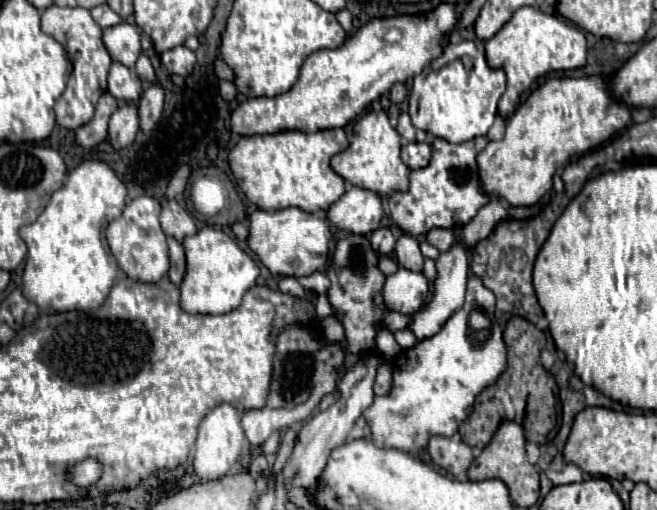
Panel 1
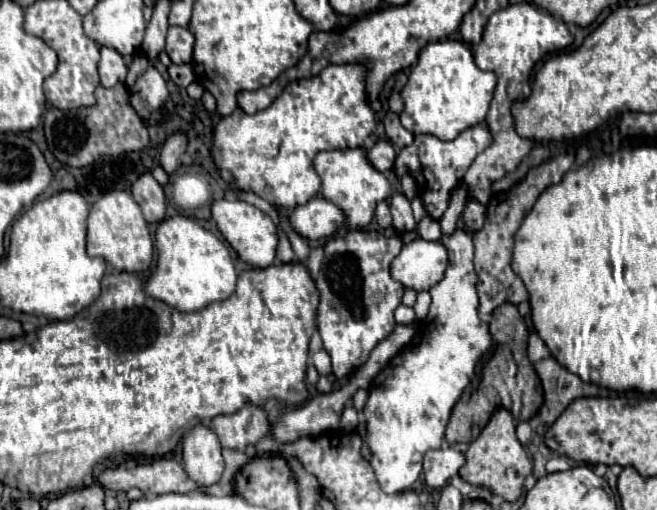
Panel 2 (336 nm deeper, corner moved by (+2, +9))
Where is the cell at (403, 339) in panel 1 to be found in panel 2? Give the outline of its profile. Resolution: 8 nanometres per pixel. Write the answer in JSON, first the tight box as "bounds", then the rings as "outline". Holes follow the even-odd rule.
{"bounds":[394,304,414,324],"outline":[[[400,304],[400,306],[396,308],[396,312],[394,312],[394,318],[396,318],[398,324],[412,324],[412,322],[414,322],[414,310],[412,310],[410,306]]]}

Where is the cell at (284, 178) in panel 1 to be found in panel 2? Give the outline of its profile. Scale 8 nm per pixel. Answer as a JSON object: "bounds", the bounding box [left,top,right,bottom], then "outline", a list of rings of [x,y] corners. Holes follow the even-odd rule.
{"bounds":[210,64,376,208],"outline":[[[332,64],[332,66],[326,66],[318,76],[290,82],[290,84],[282,90],[282,94],[276,98],[276,102],[272,102],[272,106],[268,106],[268,108],[264,108],[264,110],[260,110],[260,112],[256,112],[256,114],[246,114],[244,110],[236,108],[230,116],[222,118],[222,120],[218,122],[218,126],[214,128],[214,138],[212,138],[212,146],[210,146],[210,156],[212,156],[214,164],[216,164],[216,168],[218,168],[220,176],[222,176],[222,180],[228,182],[230,186],[238,188],[238,190],[254,192],[254,194],[258,194],[260,198],[268,200],[270,204],[274,204],[274,206],[278,206],[278,208],[296,208],[296,206],[300,206],[300,204],[306,204],[306,202],[308,202],[310,198],[314,198],[314,196],[318,194],[318,190],[320,190],[320,178],[318,178],[318,174],[316,174],[314,168],[312,168],[312,158],[314,158],[318,152],[322,152],[322,150],[344,150],[344,148],[356,148],[356,146],[362,148],[362,146],[364,146],[364,140],[366,140],[366,138],[374,132],[374,128],[376,128],[374,112],[372,112],[372,108],[370,108],[370,104],[368,104],[368,98],[366,98],[366,76],[368,76],[366,64],[342,64],[342,66]]]}

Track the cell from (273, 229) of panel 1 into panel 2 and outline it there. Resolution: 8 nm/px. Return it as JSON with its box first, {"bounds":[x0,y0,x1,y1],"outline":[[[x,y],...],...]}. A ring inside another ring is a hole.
{"bounds":[212,200,278,268],"outline":[[[214,200],[212,202],[212,218],[226,238],[226,242],[236,250],[240,260],[254,268],[266,268],[274,264],[276,258],[276,246],[278,246],[278,234],[272,218],[258,210],[256,206],[244,202],[244,200]]]}

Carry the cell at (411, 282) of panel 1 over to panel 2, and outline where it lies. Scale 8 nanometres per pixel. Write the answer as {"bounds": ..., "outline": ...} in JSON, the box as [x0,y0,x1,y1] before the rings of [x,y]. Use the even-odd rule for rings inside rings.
{"bounds":[390,238,448,292],"outline":[[[414,238],[402,246],[402,252],[394,258],[390,272],[392,278],[402,282],[406,288],[420,292],[438,284],[444,278],[446,268],[448,252],[440,240],[428,242]]]}

